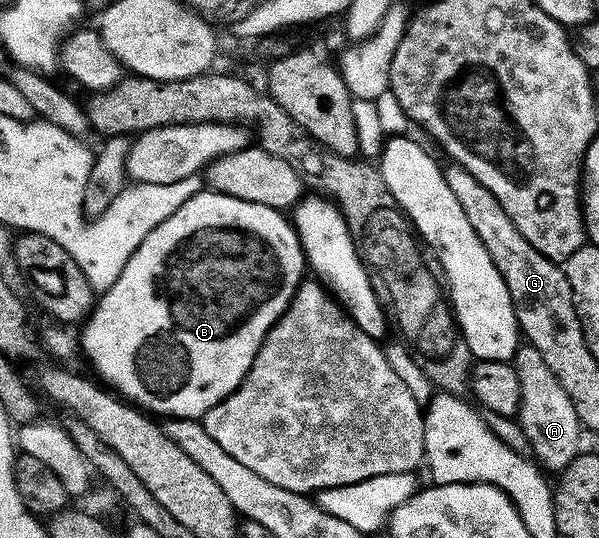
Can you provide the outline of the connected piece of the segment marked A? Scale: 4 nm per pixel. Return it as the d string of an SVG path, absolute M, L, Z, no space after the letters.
M522 344L511 364L519 379L519 407L515 420L527 439L528 452L542 470L560 471L567 468L582 448L581 433L583 434L581 420L579 415L575 415L575 407L571 403L571 395L563 391L559 379L551 375L551 367L543 363L539 351L535 351L533 345Z

